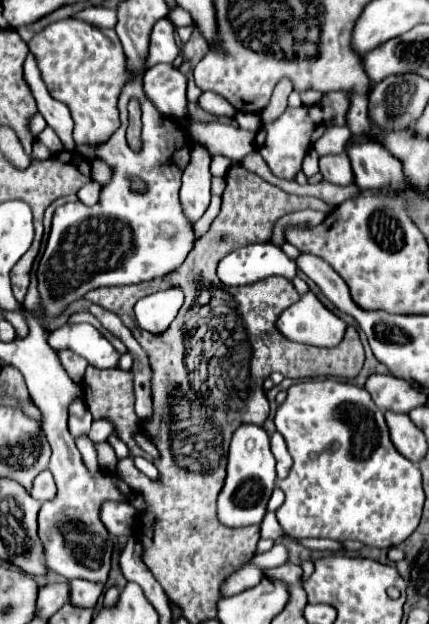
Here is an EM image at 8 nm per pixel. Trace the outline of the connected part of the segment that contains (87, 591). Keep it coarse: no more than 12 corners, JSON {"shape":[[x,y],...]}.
{"shape":[[70,582],[70,604],[94,608],[104,586]]}

